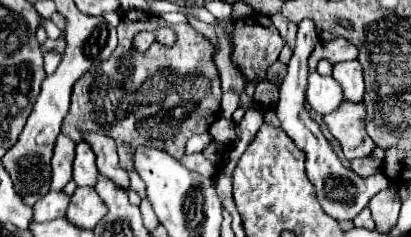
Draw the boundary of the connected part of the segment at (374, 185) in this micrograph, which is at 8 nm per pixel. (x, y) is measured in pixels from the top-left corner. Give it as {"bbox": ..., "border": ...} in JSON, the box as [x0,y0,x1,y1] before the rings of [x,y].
{"bbox":[276,19,388,221],"border":[[[304,19],[302,23],[298,23],[296,47],[294,47],[294,55],[288,63],[288,73],[286,73],[286,77],[280,85],[280,99],[276,103],[276,115],[280,119],[282,131],[286,131],[286,135],[296,143],[296,147],[306,153],[306,175],[316,189],[316,197],[318,197],[322,209],[328,211],[328,215],[332,215],[334,219],[346,221],[346,219],[354,219],[378,191],[386,189],[388,179],[382,173],[378,173],[374,177],[368,177],[368,179],[362,179],[352,169],[344,167],[344,163],[334,153],[330,141],[324,137],[320,125],[310,117],[310,113],[306,109],[308,55],[310,55],[310,51],[314,49],[316,43],[318,43],[318,35],[316,35],[314,21]]]}

